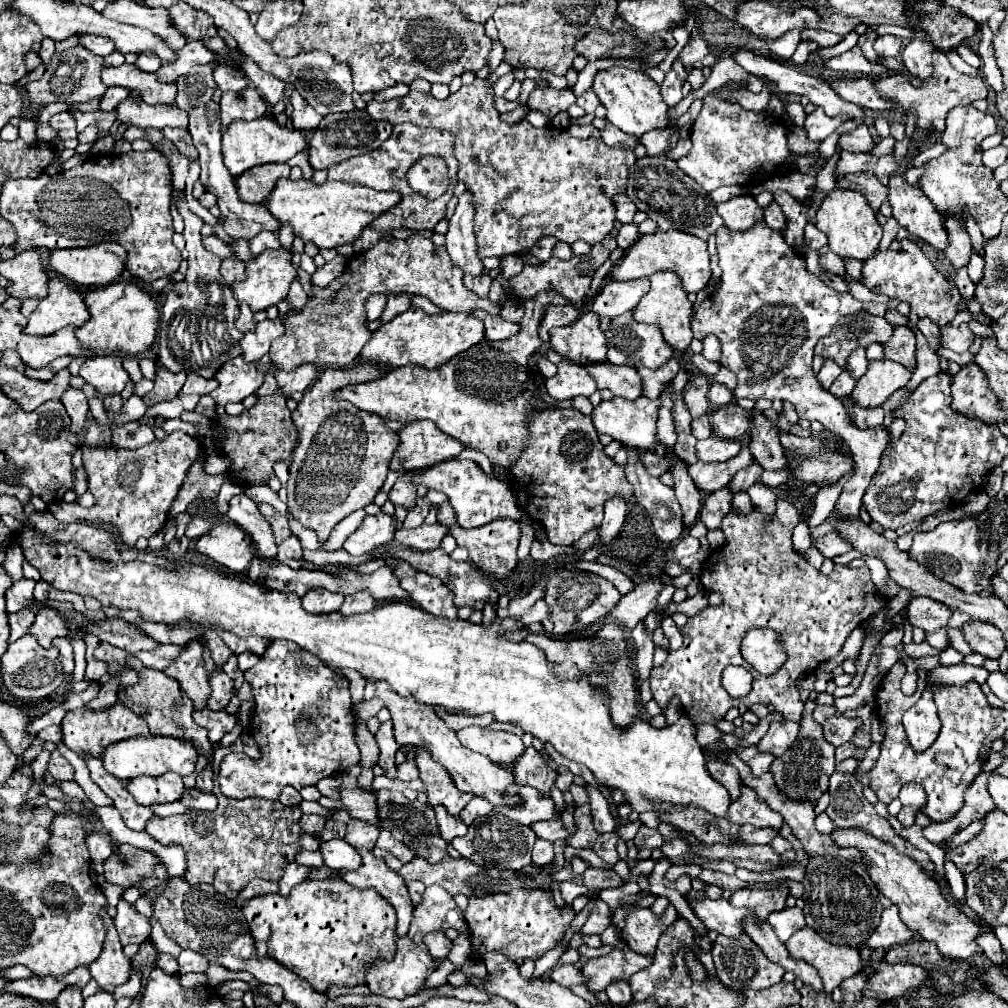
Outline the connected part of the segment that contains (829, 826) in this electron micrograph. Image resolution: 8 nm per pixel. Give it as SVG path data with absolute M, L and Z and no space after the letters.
M823 812L823 814L816 816L815 827L820 833L829 835L834 830L835 824L833 824L833 820Z

